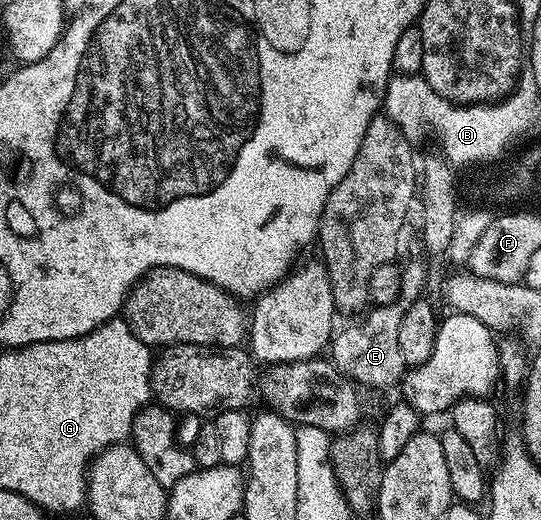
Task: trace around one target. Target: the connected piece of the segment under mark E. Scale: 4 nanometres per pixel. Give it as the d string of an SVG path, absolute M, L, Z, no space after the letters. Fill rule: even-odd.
M405 265L401 271L401 298L390 305L370 308L358 325L336 334L331 341L331 360L340 373L358 386L370 385L385 389L402 380L407 372L403 351L399 351L399 323L412 301L422 300L425 289L425 269L421 265ZM366 316L366 317L365 317ZM365 317L365 318L364 318ZM341 333L341 334L340 334Z

